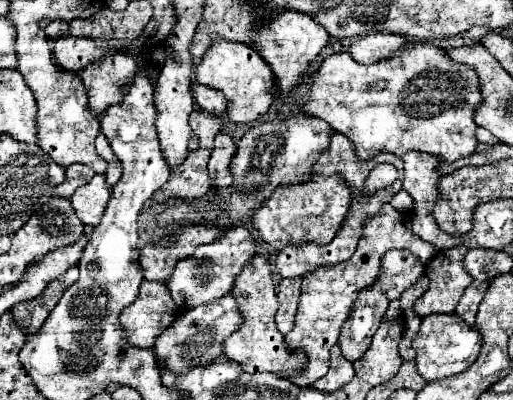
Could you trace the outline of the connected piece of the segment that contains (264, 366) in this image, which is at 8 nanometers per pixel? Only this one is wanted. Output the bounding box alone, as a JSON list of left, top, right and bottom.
[222,254,306,378]

